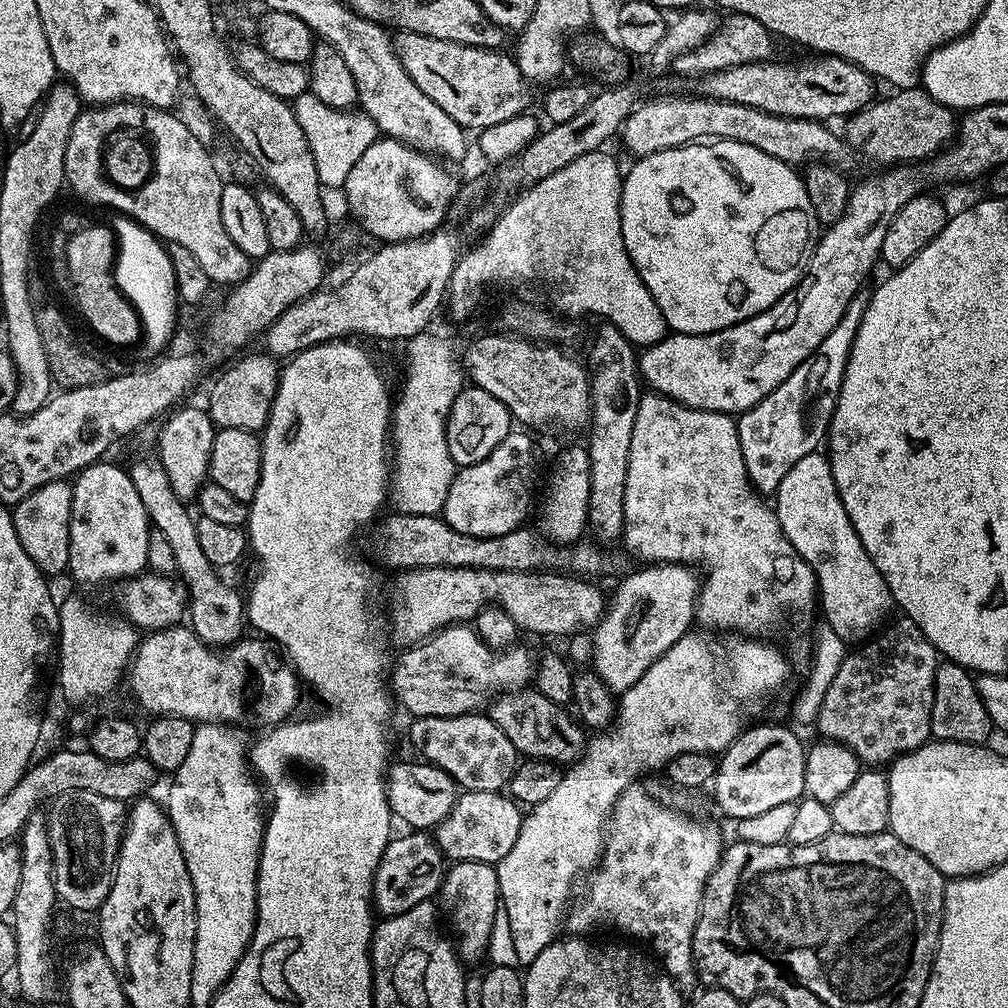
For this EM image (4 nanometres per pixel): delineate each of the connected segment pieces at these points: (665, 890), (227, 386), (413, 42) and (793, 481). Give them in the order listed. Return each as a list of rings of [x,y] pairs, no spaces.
[[[640,782],[629,784],[617,799],[608,818],[603,855],[586,876],[588,889],[581,894],[580,901],[576,900],[567,909],[566,928],[572,934],[588,934],[584,932],[601,924],[624,936],[645,940],[660,955],[658,960],[664,972],[677,985],[685,986],[691,980],[695,981],[696,962],[692,957],[694,930],[704,901],[704,888],[708,885],[710,874],[714,874],[720,857],[724,855],[725,847],[726,839],[724,840],[718,825],[695,820],[692,816],[683,816],[682,813],[659,804]]]
[[[257,350],[253,356],[244,356],[237,364],[232,364],[212,384],[206,411],[217,429],[237,428],[259,433],[268,420],[270,406],[276,397],[280,381],[281,365],[277,357]]]
[[[399,31],[394,38],[396,55],[403,64],[403,68],[415,84],[428,98],[437,102],[438,106],[446,112],[461,128],[473,132],[479,132],[486,126],[494,126],[495,123],[508,121],[521,112],[527,111],[530,102],[530,90],[515,59],[502,50],[493,48],[471,47],[468,44],[454,43],[449,40],[430,38],[417,32]]]
[[[823,451],[806,454],[806,458],[790,466],[790,474],[782,478],[775,490],[774,507],[786,538],[790,538],[790,546],[794,546],[796,553],[814,570],[818,608],[821,613],[824,611],[823,623],[830,630],[834,630],[834,634],[838,634],[838,638],[842,638],[845,645],[859,646],[865,643],[885,623],[883,620],[887,618],[888,611],[893,611],[894,601],[886,578],[882,578],[870,554],[866,554],[866,546],[862,546],[862,538],[858,538],[850,522],[850,514],[846,514],[846,506],[842,506],[842,498],[834,482],[834,470]]]

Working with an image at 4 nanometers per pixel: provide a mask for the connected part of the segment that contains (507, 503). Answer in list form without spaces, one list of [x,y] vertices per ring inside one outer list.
[[[513,430],[508,433],[498,446],[483,460],[477,464],[463,465],[457,471],[454,482],[450,486],[450,492],[446,494],[442,519],[458,534],[470,534],[474,538],[490,538],[498,534],[510,534],[510,530],[521,527],[528,516],[528,507],[532,504],[532,495],[537,495],[536,479],[540,476],[540,460],[536,457],[536,444],[527,436],[527,431]]]

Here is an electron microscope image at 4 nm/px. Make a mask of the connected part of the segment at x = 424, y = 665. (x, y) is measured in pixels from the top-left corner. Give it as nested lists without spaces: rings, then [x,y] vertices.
[[[467,623],[452,624],[429,636],[427,640],[403,649],[400,657],[395,657],[390,668],[390,691],[395,703],[409,712],[409,717],[417,716],[465,716],[468,712],[483,709],[497,694],[519,692],[529,687],[534,676],[534,656],[519,646],[511,646],[493,651],[482,642],[475,627]]]

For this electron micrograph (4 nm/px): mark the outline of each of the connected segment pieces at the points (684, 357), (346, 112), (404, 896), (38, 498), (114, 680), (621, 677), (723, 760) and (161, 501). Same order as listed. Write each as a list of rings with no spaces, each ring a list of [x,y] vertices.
[[[892,166],[881,174],[877,180],[864,180],[853,187],[848,194],[846,210],[838,222],[827,225],[817,239],[816,249],[808,259],[804,275],[793,291],[787,292],[774,306],[764,312],[752,316],[749,320],[738,322],[729,328],[706,334],[669,334],[663,340],[643,349],[638,356],[638,375],[645,385],[653,392],[677,400],[687,408],[697,408],[707,412],[726,412],[739,414],[750,410],[766,394],[770,394],[803,360],[813,352],[838,326],[846,306],[850,306],[850,298],[865,287],[864,282],[872,272],[872,267],[880,260],[882,242],[886,238],[886,230],[892,224],[892,217],[898,214],[907,200],[918,194],[916,188],[916,172],[912,166]]]
[[[310,90],[299,95],[292,102],[292,107],[313,154],[321,185],[327,189],[343,189],[346,177],[355,163],[379,139],[380,131],[376,123],[361,111],[326,106]]]
[[[408,830],[405,836],[393,835],[378,862],[372,883],[372,903],[381,917],[397,916],[418,902],[432,900],[444,885],[446,857],[435,839],[424,830]]]
[[[67,479],[51,480],[11,509],[14,530],[22,550],[30,554],[45,577],[65,575],[70,558],[70,518],[72,517],[72,484]]]
[[[68,596],[58,604],[58,664],[60,660],[60,692],[72,704],[100,700],[116,687],[121,687],[128,666],[136,654],[138,632],[123,618],[115,620],[95,612],[80,596]]]
[[[653,563],[651,566],[640,566],[631,574],[623,577],[616,588],[616,593],[610,596],[604,617],[594,629],[596,637],[590,640],[590,660],[593,660],[594,671],[600,680],[613,694],[625,692],[666,650],[678,642],[693,627],[696,614],[696,598],[700,594],[701,577],[695,576],[693,569],[686,564]]]
[[[780,724],[745,727],[740,737],[724,749],[716,765],[716,804],[732,822],[762,814],[782,802],[796,804],[805,795],[806,744]]]
[[[155,455],[138,459],[128,468],[131,480],[142,504],[148,512],[151,525],[166,537],[174,553],[176,572],[189,593],[189,607],[186,612],[189,627],[209,647],[225,648],[243,637],[246,629],[246,604],[240,595],[219,576],[219,571],[207,561],[199,545],[196,520],[187,509],[187,503],[180,500],[166,475],[159,457]]]

